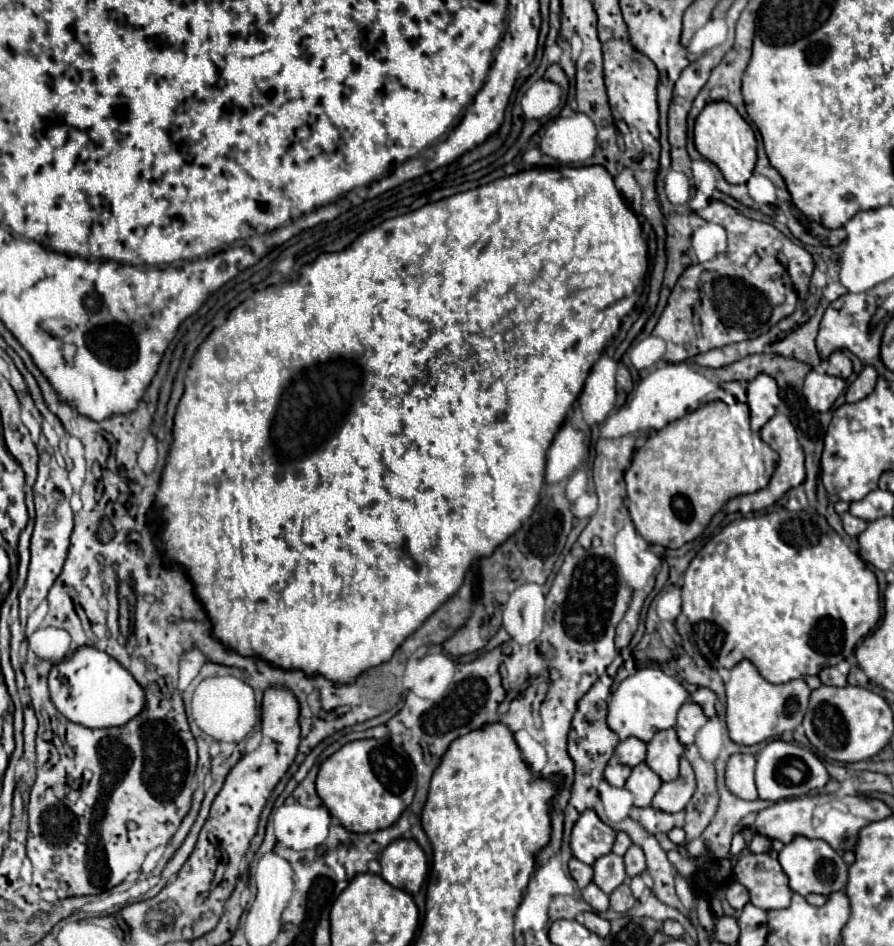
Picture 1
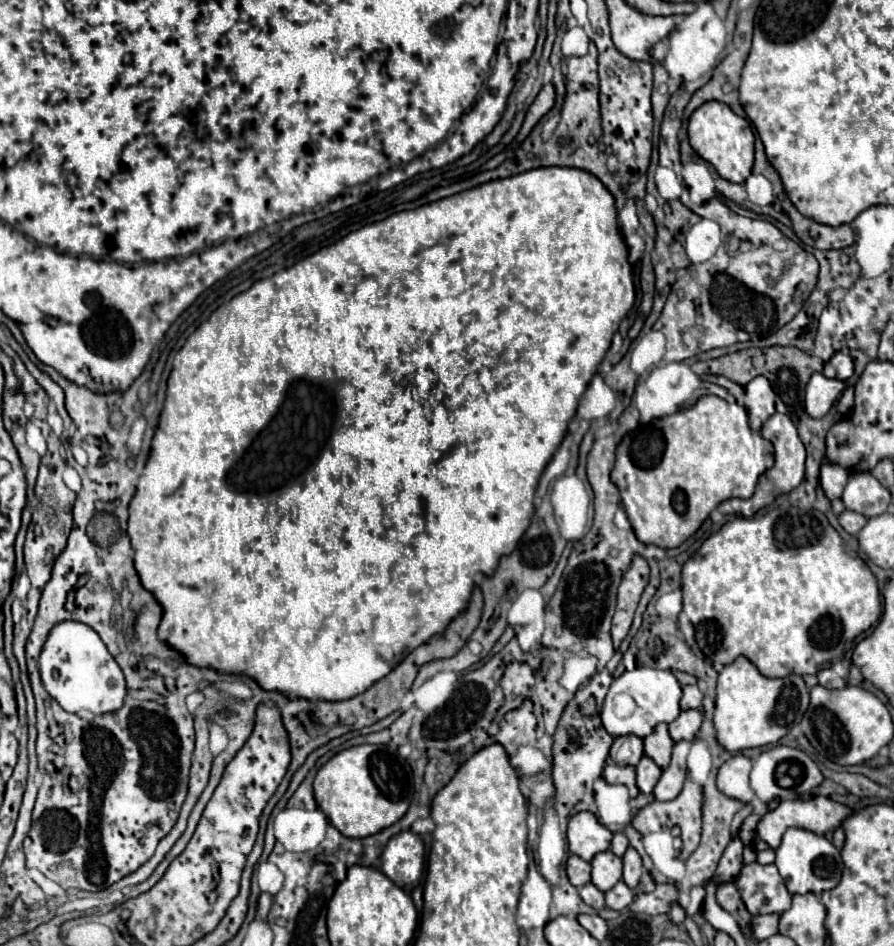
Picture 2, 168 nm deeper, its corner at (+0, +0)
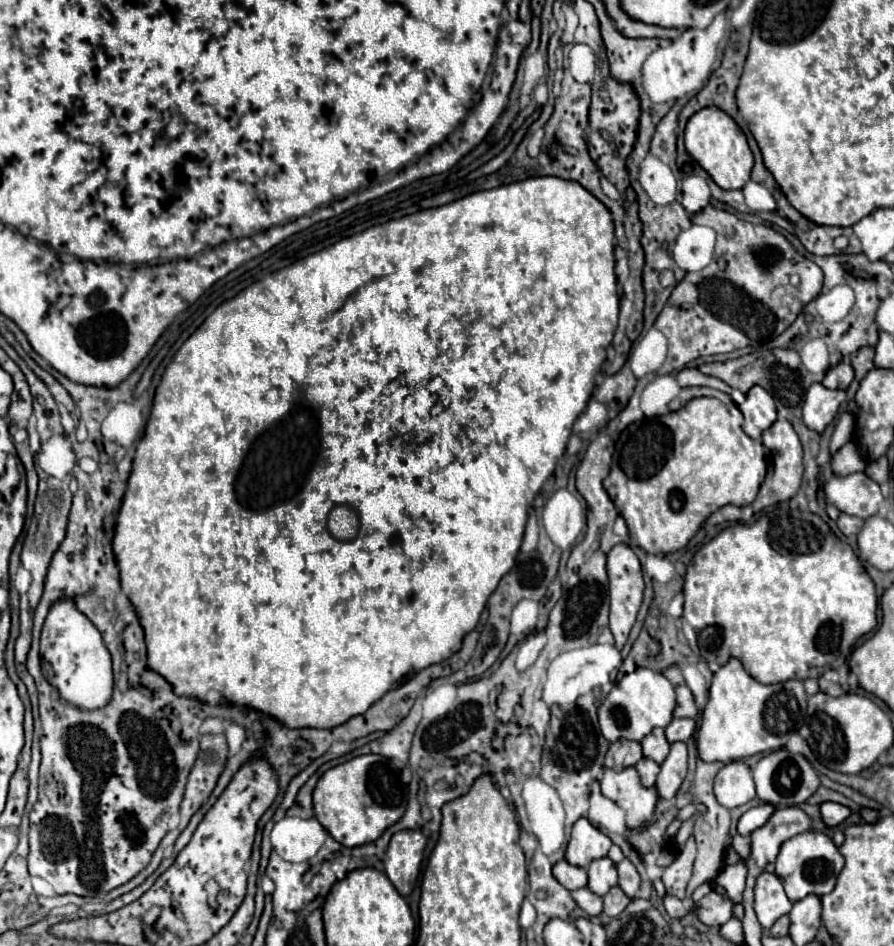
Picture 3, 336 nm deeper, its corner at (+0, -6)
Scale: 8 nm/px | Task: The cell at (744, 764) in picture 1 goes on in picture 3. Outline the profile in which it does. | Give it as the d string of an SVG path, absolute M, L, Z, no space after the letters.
M732 761L724 765L714 779L714 795L726 809L744 805L756 797L750 767L742 761Z

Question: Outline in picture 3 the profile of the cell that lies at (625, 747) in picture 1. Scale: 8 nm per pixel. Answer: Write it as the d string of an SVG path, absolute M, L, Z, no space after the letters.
M620 739L620 741L614 741L606 753L606 759L604 759L604 767L610 767L610 769L624 769L624 767L632 767L638 763L638 759L642 759L642 747L638 741L626 741L626 739Z

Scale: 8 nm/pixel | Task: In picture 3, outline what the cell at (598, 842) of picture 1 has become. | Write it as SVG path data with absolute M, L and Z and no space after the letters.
M582 817L572 827L564 857L570 865L588 867L590 861L606 857L610 845L612 841L600 829L596 829L588 819Z

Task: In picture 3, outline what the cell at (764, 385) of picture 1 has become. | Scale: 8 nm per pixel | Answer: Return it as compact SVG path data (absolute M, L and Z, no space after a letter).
M752 387L746 393L746 401L740 405L744 415L744 433L752 439L760 439L760 435L776 421L776 403L772 395L762 387Z

